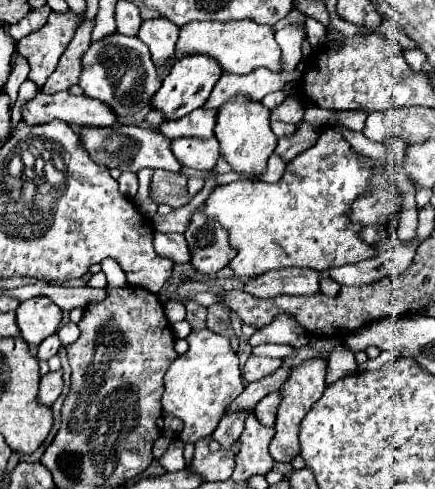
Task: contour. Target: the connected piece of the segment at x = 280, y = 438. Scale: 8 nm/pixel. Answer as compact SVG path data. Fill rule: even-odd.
M308 358L302 364L292 366L288 380L280 386L278 392L282 396L282 402L280 402L278 418L276 418L276 436L270 442L270 454L274 460L290 462L294 456L298 456L298 450L300 450L300 446L298 446L298 424L306 416L306 412L312 408L312 404L322 396L322 392L326 388L326 382L324 382L326 366L328 366L328 360L324 360L324 358Z

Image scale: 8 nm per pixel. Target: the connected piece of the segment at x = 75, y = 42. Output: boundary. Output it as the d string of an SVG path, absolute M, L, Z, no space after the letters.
M84 20L72 38L72 44L68 44L66 52L62 54L56 70L49 76L46 84L42 86L41 91L46 94L54 94L60 91L66 91L78 82L80 76L80 58L90 46L90 36L92 36L92 24L96 20Z

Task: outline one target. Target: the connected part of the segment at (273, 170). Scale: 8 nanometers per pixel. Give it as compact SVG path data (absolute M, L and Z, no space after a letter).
M276 154L268 160L270 164L268 164L268 168L266 168L266 172L260 176L260 180L264 180L264 182L278 182L282 176L284 176L284 168L286 168L286 162L282 160L282 158L278 158Z

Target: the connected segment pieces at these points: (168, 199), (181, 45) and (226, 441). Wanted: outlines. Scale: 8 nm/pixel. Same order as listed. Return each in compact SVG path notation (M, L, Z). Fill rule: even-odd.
M154 170L154 178L150 182L150 198L156 204L180 208L182 204L188 202L186 176L168 170Z
M240 20L240 22L192 22L180 28L180 38L176 44L176 54L170 62L166 62L166 68L172 68L176 60L182 60L184 56L196 56L204 54L214 58L224 72L230 74L248 74L254 68L268 68L278 72L280 70L280 48L274 40L274 32L270 26L256 24L252 20Z
M240 412L240 414L228 414L226 418L220 420L216 432L212 434L214 440L220 442L222 448L232 448L232 444L240 438L242 434L242 428L244 428L244 418L246 418L248 412Z

